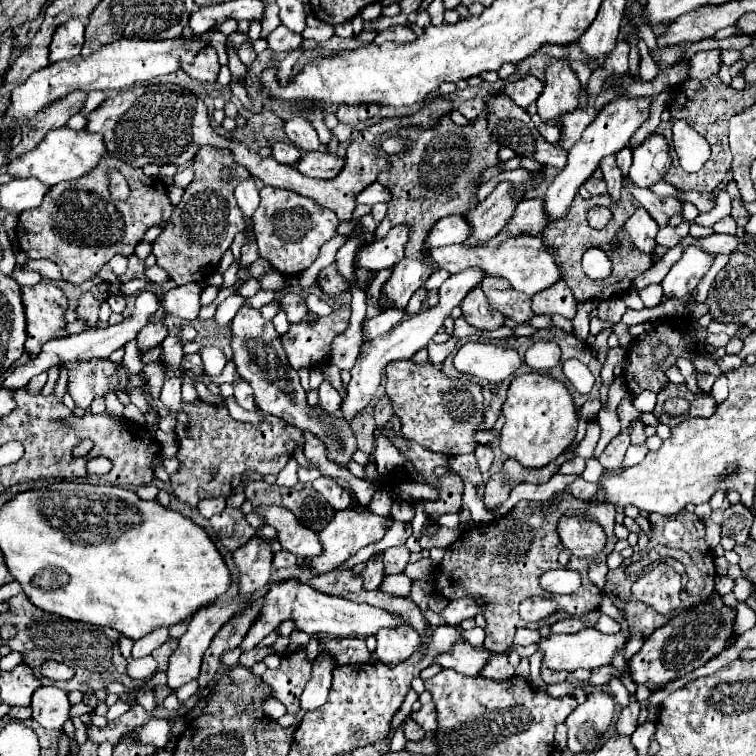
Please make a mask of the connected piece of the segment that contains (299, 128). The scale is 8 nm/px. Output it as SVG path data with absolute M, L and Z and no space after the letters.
M294 115L292 119L286 121L284 131L288 135L288 139L292 141L294 147L298 147L300 151L318 151L320 141L318 141L318 133L314 131L312 123L308 119L304 119L302 115Z

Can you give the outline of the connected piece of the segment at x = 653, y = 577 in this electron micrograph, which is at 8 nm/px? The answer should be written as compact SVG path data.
M660 563L632 583L632 595L654 611L668 615L680 605L680 575L670 565Z

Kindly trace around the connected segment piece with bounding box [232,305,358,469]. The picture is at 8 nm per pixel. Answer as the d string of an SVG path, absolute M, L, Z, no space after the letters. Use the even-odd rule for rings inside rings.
M242 305L232 319L232 349L240 377L248 379L254 389L254 401L258 409L318 437L326 445L326 457L346 469L354 451L358 449L356 437L346 419L326 413L320 405L308 405L306 391L298 379L298 371L288 363L286 351L282 347L282 337L276 333L272 321L266 321L258 309Z

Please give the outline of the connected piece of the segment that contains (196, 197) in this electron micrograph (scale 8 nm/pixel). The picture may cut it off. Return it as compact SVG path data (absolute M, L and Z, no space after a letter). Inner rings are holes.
M202 147L192 163L196 173L194 181L186 187L180 205L174 207L174 213L168 219L168 227L152 243L152 253L158 259L156 265L162 267L170 275L170 279L176 281L176 285L206 281L210 275L214 275L224 251L230 249L234 235L244 229L244 219L234 199L234 189L240 181L248 179L250 175L244 167L232 163L236 161L232 153L228 153L228 149ZM226 167L232 169L230 181L222 179L222 171Z

